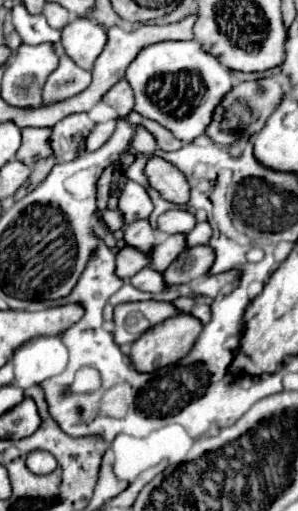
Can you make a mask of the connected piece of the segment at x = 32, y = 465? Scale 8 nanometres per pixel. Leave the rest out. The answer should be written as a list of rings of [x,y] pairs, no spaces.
[[[33,451],[27,457],[27,467],[35,475],[47,475],[47,473],[51,473],[57,467],[57,461],[47,451]]]

